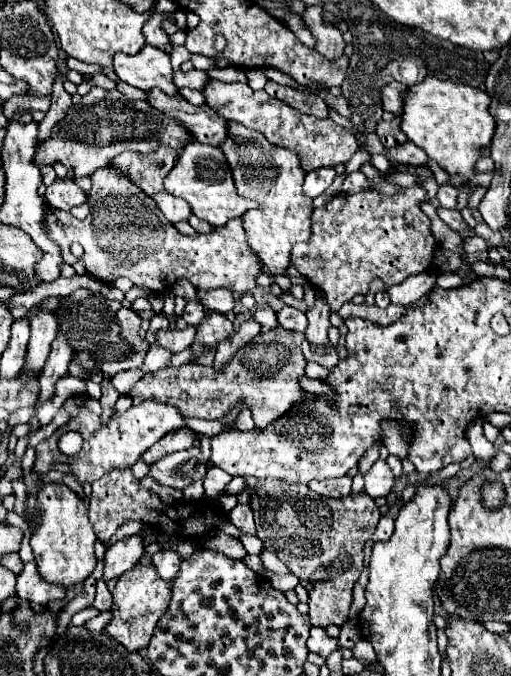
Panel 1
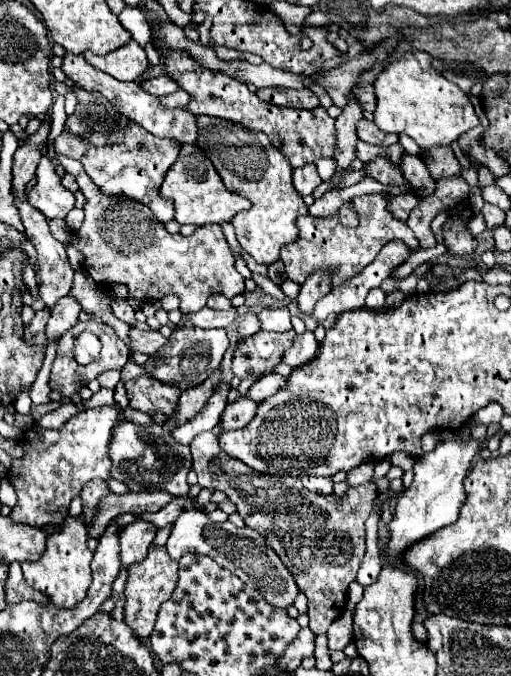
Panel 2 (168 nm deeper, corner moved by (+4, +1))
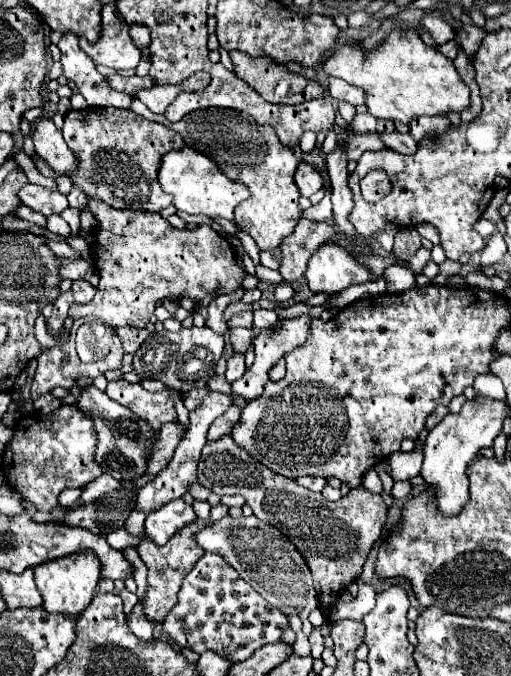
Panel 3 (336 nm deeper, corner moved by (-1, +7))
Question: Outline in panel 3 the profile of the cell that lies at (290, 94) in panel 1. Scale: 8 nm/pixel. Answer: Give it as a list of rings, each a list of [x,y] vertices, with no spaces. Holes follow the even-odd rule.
[[[234,50],[234,52],[230,52],[230,58],[232,58],[234,68],[236,68],[234,74],[238,74],[238,78],[246,80],[268,102],[276,102],[276,104],[300,104],[300,102],[306,102],[306,100],[314,100],[314,98],[324,96],[324,88],[318,82],[308,80],[302,74],[288,72],[284,66],[274,64],[268,56],[250,58],[250,56],[244,56],[244,52]]]

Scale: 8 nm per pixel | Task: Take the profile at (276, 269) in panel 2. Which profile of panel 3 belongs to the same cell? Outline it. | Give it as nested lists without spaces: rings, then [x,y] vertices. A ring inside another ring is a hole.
[[[278,248],[272,250],[272,252],[260,252],[262,266],[266,266],[270,270],[278,270],[280,268],[280,258],[282,258],[282,252]]]

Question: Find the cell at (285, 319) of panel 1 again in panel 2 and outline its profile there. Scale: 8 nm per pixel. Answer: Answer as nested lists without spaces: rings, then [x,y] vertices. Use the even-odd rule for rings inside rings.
[[[269,308],[269,310],[261,310],[257,314],[259,322],[261,322],[261,330],[269,330],[269,332],[287,332],[291,328],[291,314],[287,308]]]

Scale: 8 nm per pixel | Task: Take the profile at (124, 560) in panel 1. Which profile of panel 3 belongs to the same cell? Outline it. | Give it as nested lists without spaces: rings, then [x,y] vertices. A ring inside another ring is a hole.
[[[180,498],[178,500],[172,500],[168,502],[166,506],[162,506],[158,512],[152,512],[150,516],[146,516],[146,522],[144,522],[144,528],[146,528],[146,534],[148,538],[162,546],[166,544],[166,540],[178,532],[182,526],[190,524],[196,520],[196,514],[192,510],[192,506],[184,504]]]

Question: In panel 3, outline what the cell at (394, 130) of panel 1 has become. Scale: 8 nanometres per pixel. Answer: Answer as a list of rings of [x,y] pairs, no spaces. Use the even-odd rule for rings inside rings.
[[[356,114],[354,120],[352,120],[352,128],[358,134],[376,132],[376,124],[378,124],[378,120],[374,116],[370,116],[370,114]]]

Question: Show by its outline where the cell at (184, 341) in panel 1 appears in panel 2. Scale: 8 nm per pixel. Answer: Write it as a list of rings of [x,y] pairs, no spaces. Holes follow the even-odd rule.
[[[131,328],[129,342],[131,342],[129,350],[141,352],[141,354],[153,354],[161,346],[167,344],[167,340],[161,332],[145,332],[145,330],[139,330],[139,328]]]

